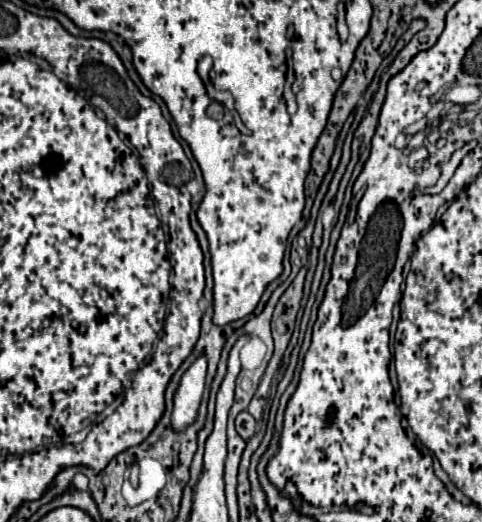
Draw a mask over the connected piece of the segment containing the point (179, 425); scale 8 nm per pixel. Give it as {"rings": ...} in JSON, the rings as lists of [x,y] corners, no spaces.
{"rings":[[[198,357],[180,379],[180,385],[174,393],[174,409],[172,409],[174,431],[182,431],[186,425],[190,425],[198,413],[204,391],[206,361],[208,361],[206,357]]]}

